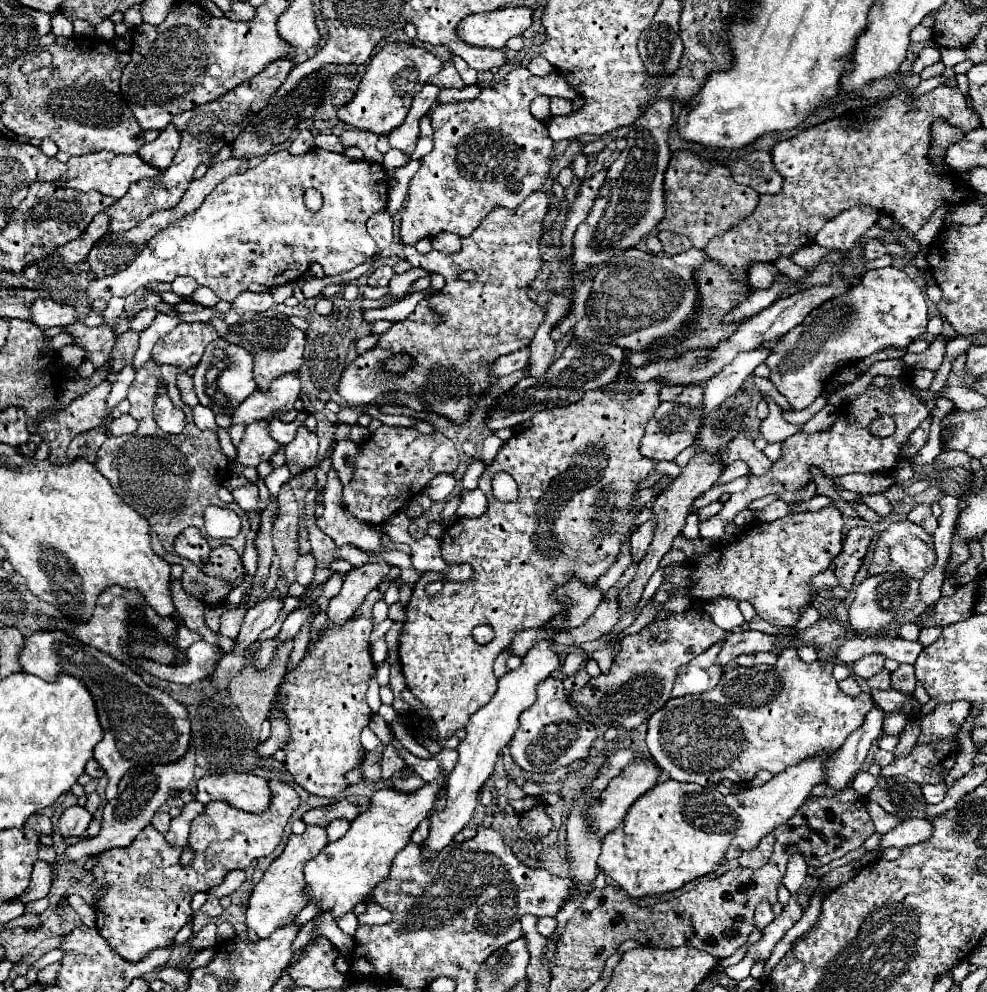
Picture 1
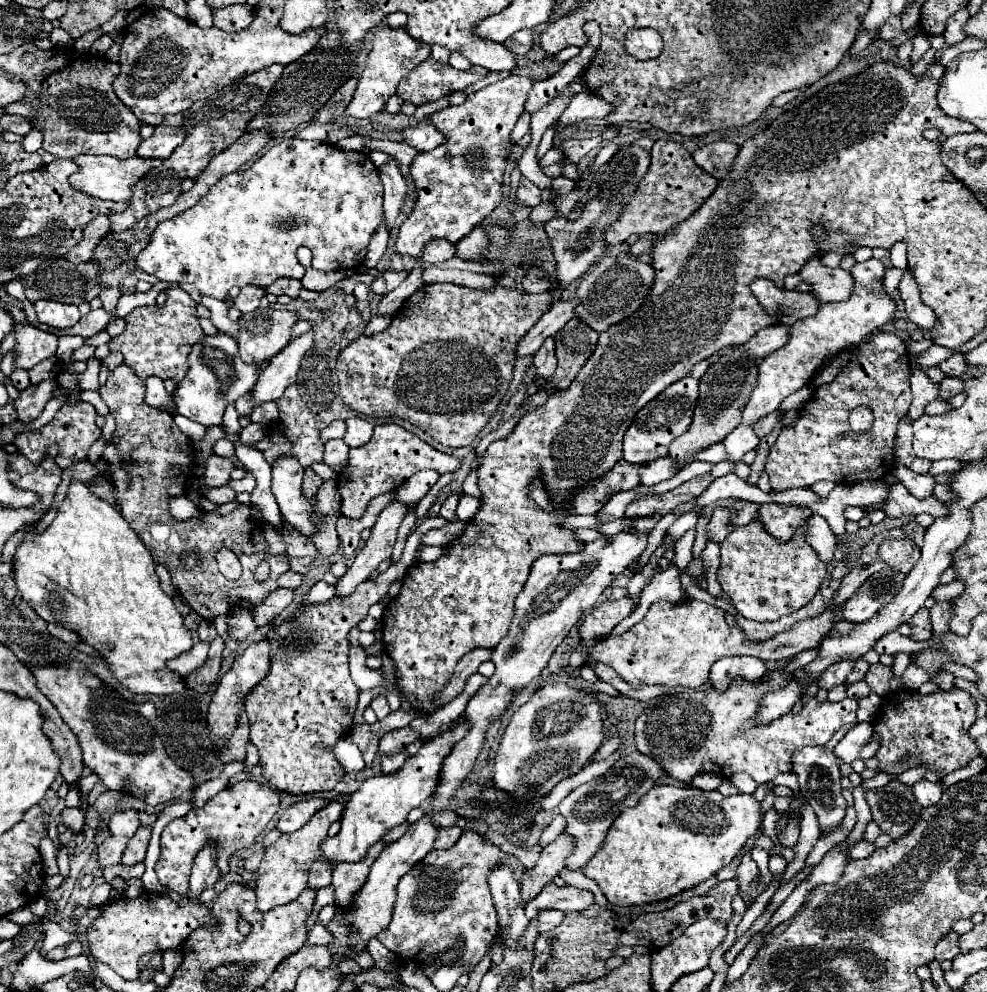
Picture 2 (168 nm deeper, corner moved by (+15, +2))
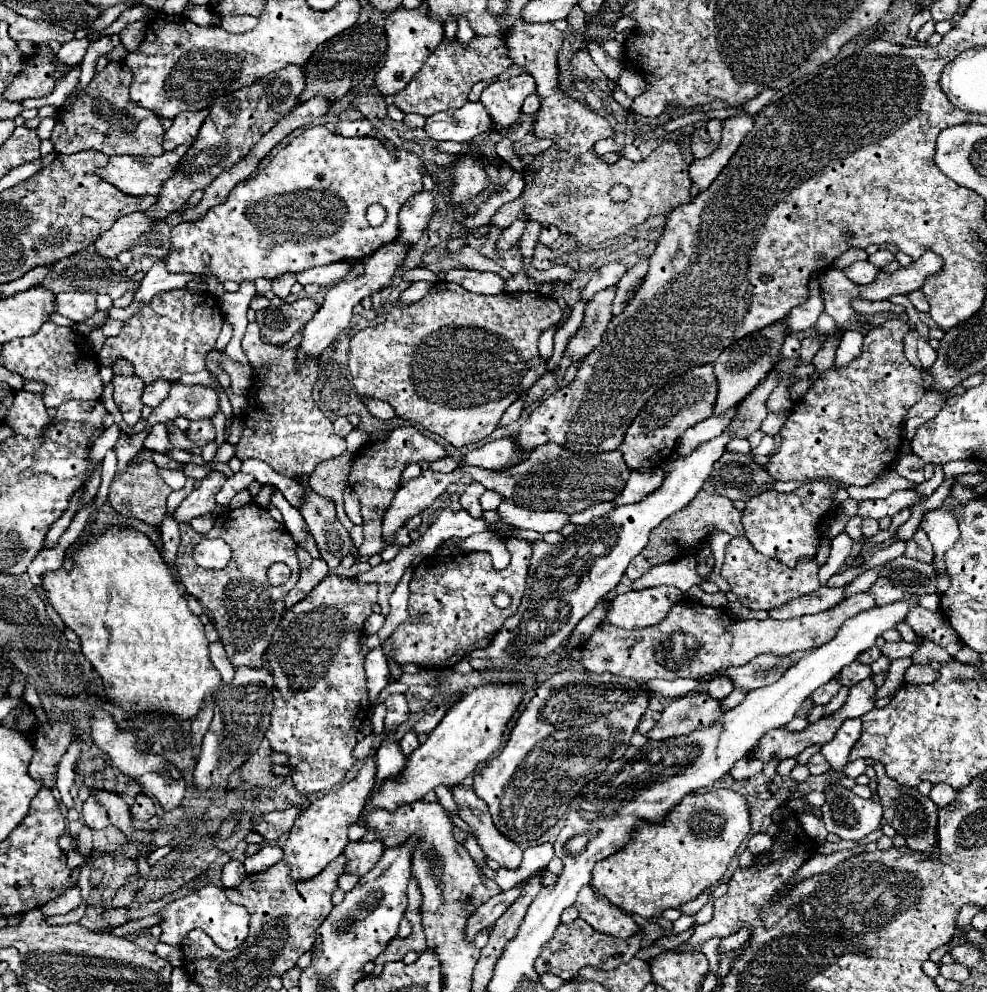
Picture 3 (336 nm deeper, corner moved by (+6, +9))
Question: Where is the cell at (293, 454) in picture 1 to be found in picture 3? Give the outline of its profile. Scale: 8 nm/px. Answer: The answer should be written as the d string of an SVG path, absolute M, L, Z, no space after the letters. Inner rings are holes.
M302 474L294 478L304 486L304 498L300 504L300 512L318 544L320 556L326 560L330 568L338 568L340 560L346 554L356 554L358 548L352 544L348 530L342 526L342 522L336 516L336 506L334 500L324 498L316 494L310 488L310 476Z

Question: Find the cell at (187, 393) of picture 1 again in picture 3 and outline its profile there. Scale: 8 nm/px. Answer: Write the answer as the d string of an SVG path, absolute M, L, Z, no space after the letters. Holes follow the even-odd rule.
M160 378L160 380L156 380L156 382L152 382L152 384L148 384L148 386L144 388L142 402L144 402L146 406L152 406L152 408L154 408L154 406L158 406L158 404L166 398L168 390L170 390L170 382L164 380L164 378Z

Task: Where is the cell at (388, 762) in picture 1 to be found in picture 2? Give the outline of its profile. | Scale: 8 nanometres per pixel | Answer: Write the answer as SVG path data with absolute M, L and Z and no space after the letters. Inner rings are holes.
M411 727L389 731L379 741L379 753L381 755L389 755L389 753L395 753L395 751L401 751L401 749L405 749L409 743L413 743L417 739L421 739L421 735Z

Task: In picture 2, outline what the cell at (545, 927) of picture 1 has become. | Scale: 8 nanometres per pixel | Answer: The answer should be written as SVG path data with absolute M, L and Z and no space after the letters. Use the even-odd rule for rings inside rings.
M541 911L541 913L537 915L537 919L539 919L539 933L551 931L551 929L555 929L557 925L561 925L563 917L565 917L565 913L561 913L561 911Z

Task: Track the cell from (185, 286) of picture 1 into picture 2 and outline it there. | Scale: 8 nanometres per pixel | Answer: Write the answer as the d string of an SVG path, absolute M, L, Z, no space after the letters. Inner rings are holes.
M171 287L163 307L155 307L153 314L150 314L150 306L137 307L125 321L125 331L109 341L109 351L119 351L125 357L125 365L129 365L143 381L155 375L179 383L189 371L187 355L191 353L191 347L205 337L197 317L197 303L181 287Z

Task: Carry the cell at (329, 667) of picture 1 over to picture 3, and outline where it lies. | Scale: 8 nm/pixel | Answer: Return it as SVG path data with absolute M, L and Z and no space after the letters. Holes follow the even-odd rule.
M328 574L304 600L300 600L298 604L294 604L290 610L286 610L284 618L278 624L278 630L272 636L270 648L268 648L268 664L272 668L274 674L274 708L270 712L270 728L266 730L266 738L270 740L272 750L276 752L284 752L288 756L286 766L290 768L290 774L286 778L290 778L292 786L302 792L302 794L312 794L312 792L328 792L332 790L336 784L342 782L344 774L354 766L356 758L354 758L354 746L356 746L356 736L360 732L362 722L368 718L370 714L370 702L368 702L368 688L366 688L366 672L364 672L364 656L360 654L360 636L364 632L364 622L366 618L372 614L372 604L376 604L378 600L378 584L356 584L346 576L338 576L338 574Z

